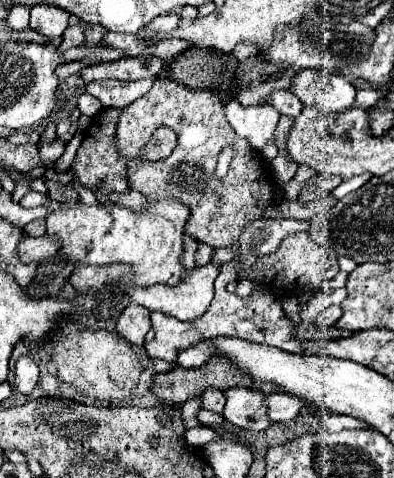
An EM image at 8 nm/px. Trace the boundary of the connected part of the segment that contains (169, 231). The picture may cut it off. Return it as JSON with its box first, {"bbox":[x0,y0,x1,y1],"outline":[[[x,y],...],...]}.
{"bbox":[47,197,189,285],"outline":[[[147,197],[147,209],[141,213],[135,213],[129,207],[121,205],[85,205],[83,201],[63,201],[57,207],[53,207],[47,215],[47,233],[57,235],[63,241],[63,253],[69,261],[75,261],[77,265],[107,265],[107,263],[129,263],[135,269],[135,277],[139,285],[153,285],[153,283],[165,283],[165,285],[179,285],[185,277],[185,267],[181,263],[183,257],[183,235],[185,225],[189,221],[189,209],[175,197]]]}

